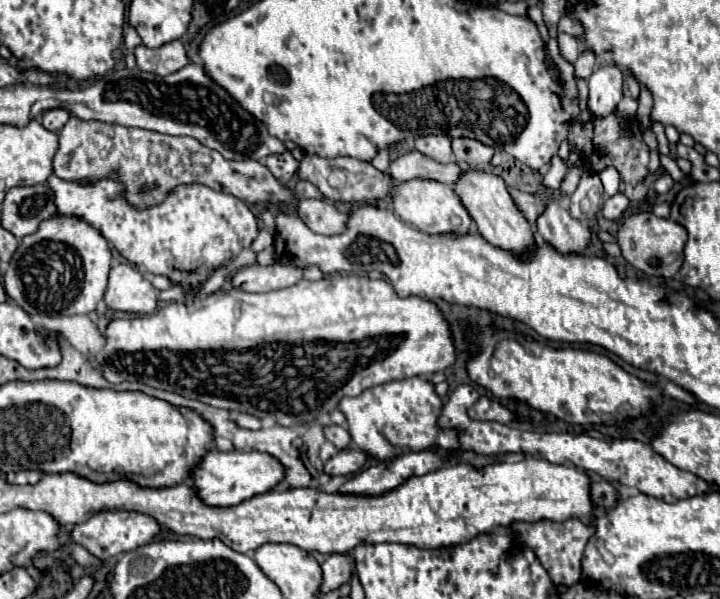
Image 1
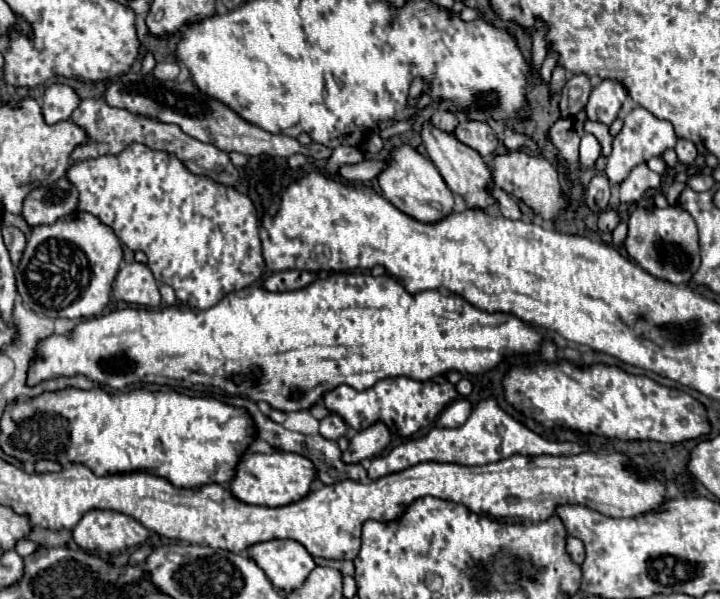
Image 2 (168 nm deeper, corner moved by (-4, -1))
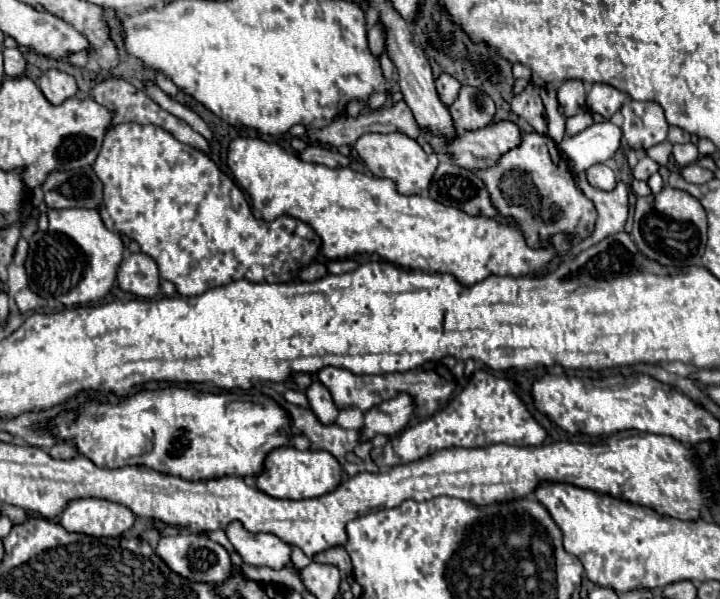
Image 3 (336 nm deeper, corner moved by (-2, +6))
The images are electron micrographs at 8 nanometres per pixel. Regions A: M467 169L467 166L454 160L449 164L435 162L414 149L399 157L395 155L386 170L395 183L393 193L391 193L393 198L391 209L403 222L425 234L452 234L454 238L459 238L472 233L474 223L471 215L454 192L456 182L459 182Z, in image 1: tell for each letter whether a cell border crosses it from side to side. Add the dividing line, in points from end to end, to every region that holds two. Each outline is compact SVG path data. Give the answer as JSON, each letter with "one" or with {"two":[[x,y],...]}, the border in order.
{"A":{"two":[[395,184],[409,179],[422,178],[441,181],[453,189]]}}

